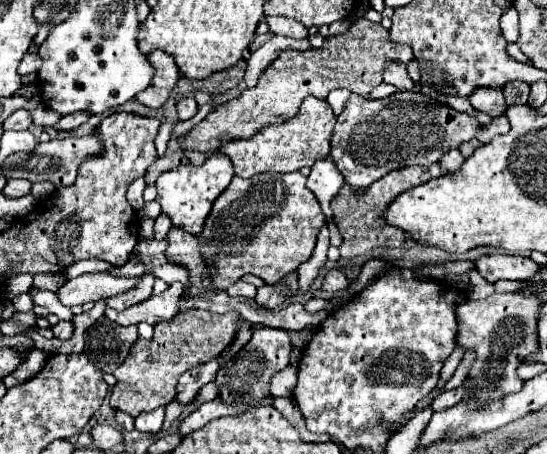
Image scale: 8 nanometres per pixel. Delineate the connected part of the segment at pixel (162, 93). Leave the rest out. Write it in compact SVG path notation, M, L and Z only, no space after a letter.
M162 50L150 52L148 60L154 64L156 74L154 74L150 86L146 90L142 90L142 94L136 94L136 100L140 100L142 104L146 104L150 108L160 108L160 106L164 106L172 88L180 80L180 74L178 74L178 68L174 66L174 58L170 58L170 54L162 52Z

